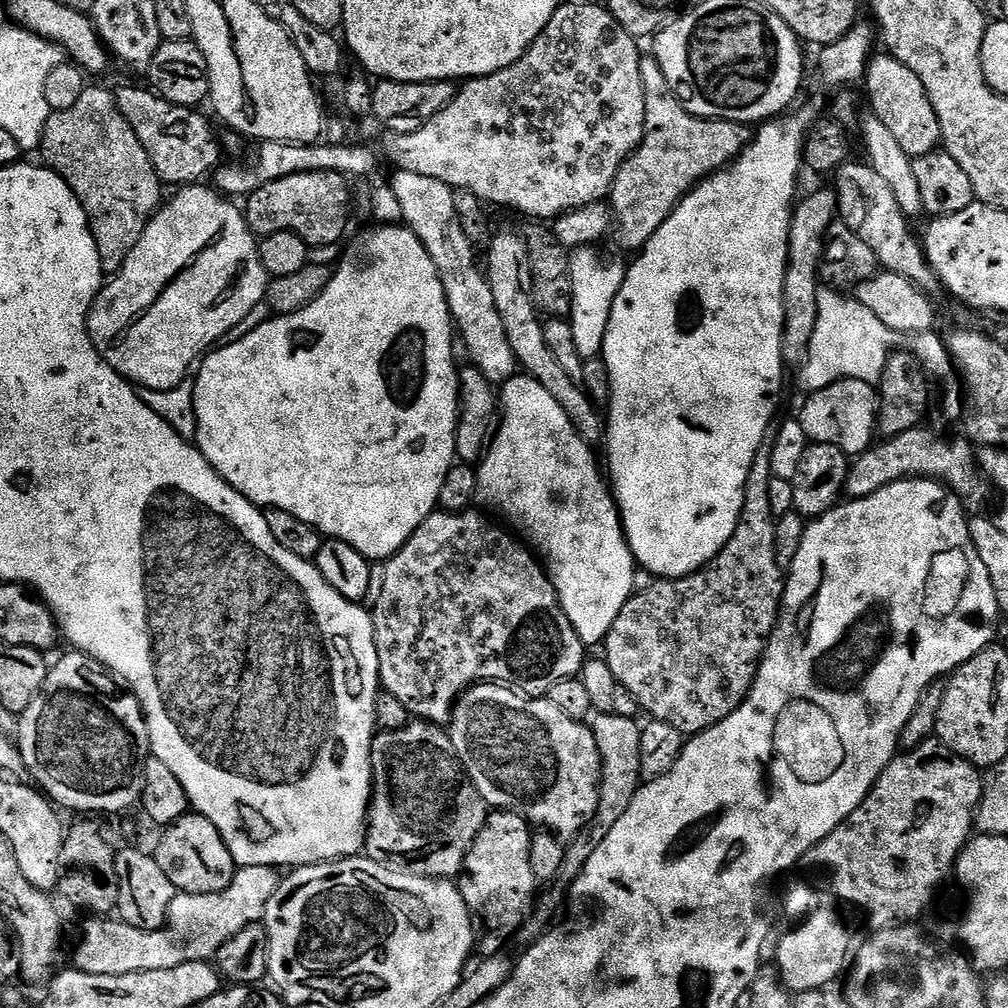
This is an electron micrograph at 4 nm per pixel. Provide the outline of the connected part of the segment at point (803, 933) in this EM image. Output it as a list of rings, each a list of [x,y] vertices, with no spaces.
[[[817,903],[809,916],[795,925],[793,932],[788,932],[776,944],[776,965],[774,971],[780,977],[780,983],[795,994],[806,990],[824,990],[836,979],[845,975],[853,951],[852,932],[844,925],[835,903]]]

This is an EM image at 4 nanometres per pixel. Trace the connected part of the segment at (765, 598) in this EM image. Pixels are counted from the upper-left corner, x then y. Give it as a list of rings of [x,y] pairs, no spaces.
[[[762,450],[752,463],[744,487],[742,514],[730,542],[697,572],[676,580],[656,578],[646,590],[633,591],[618,618],[614,618],[614,626],[610,626],[602,645],[603,659],[607,660],[617,685],[630,690],[637,705],[643,711],[645,708],[651,719],[674,726],[674,730],[688,738],[722,722],[748,699],[748,691],[768,649],[768,639],[776,629],[786,572],[776,561],[776,520],[767,494],[772,478],[771,455]]]

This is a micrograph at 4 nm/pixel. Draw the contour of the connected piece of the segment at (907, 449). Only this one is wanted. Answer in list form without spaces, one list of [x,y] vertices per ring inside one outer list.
[[[924,426],[881,439],[851,461],[844,483],[844,496],[861,500],[899,480],[923,478],[939,480],[944,487],[955,492],[961,501],[980,500],[984,496],[984,488],[986,489],[985,478],[976,465],[973,445],[967,439],[959,439],[939,440],[938,437],[931,436]]]

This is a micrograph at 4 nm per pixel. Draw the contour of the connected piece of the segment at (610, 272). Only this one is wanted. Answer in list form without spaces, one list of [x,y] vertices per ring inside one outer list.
[[[595,247],[577,248],[571,253],[571,299],[570,323],[574,334],[574,346],[585,361],[592,362],[603,353],[606,326],[610,322],[610,310],[614,298],[624,281],[625,265],[616,260],[603,260]]]

